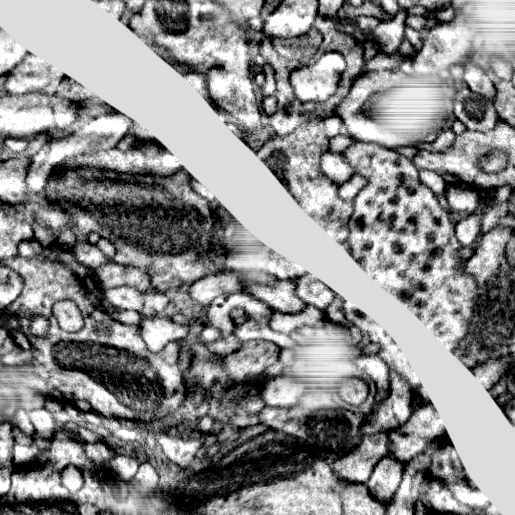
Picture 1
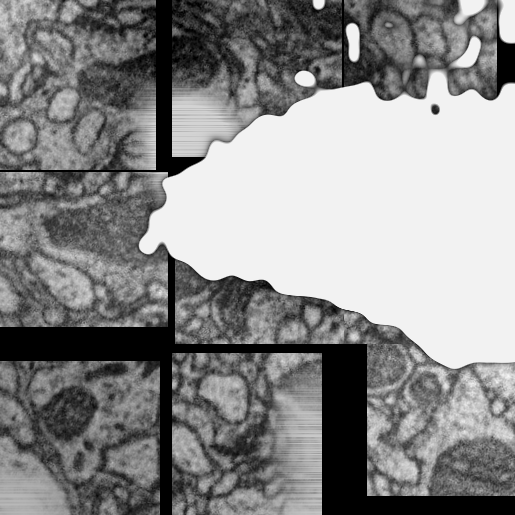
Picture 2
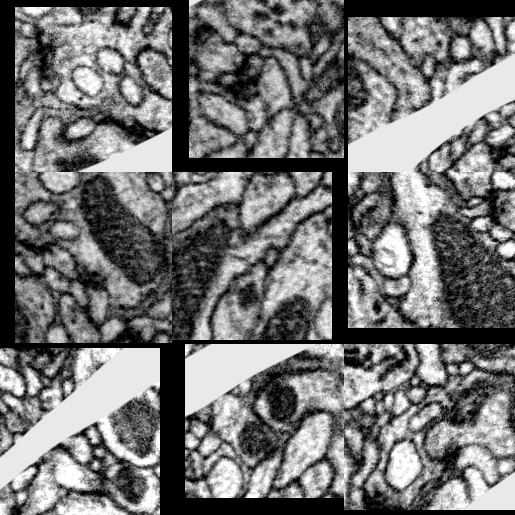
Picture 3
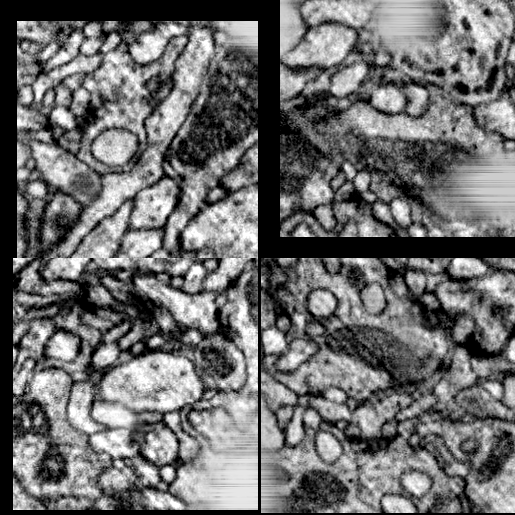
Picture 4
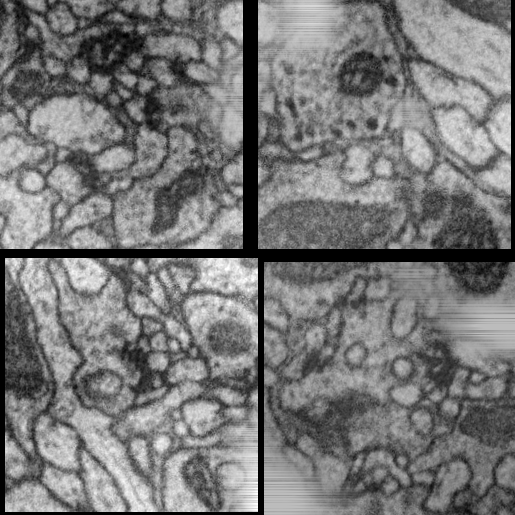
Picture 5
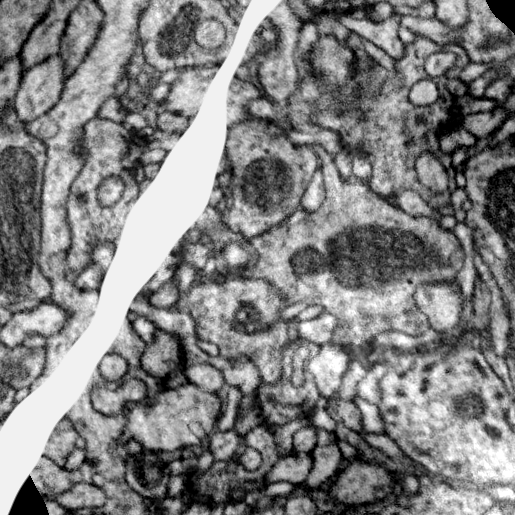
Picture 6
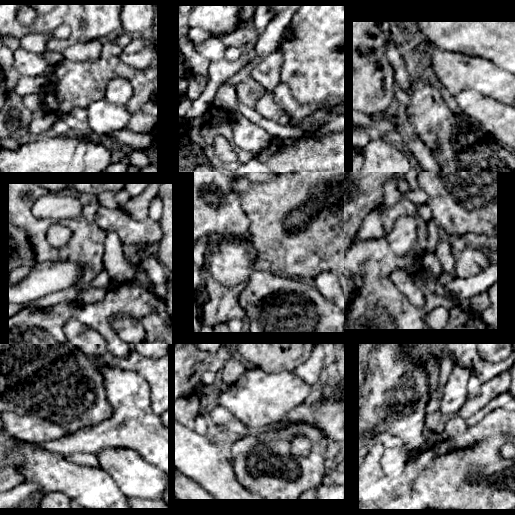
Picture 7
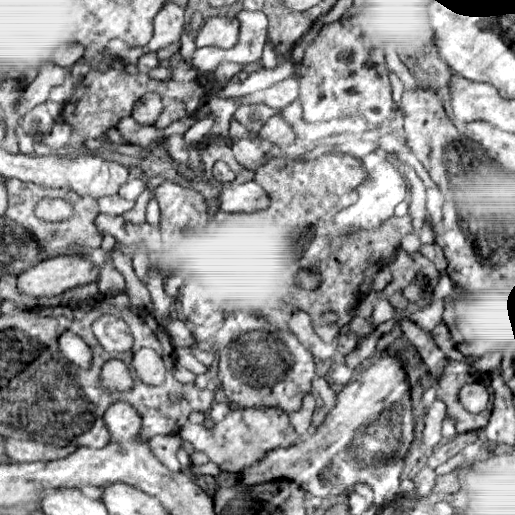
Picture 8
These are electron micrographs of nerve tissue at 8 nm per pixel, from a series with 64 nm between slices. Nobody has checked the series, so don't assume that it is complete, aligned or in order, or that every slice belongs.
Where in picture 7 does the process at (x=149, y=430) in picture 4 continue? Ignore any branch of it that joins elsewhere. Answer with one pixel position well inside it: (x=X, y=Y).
(x=112, y=221)

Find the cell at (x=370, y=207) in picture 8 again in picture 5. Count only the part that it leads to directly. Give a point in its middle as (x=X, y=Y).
(x=356, y=171)

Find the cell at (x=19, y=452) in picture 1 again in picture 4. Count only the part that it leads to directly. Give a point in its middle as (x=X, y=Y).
(x=295, y=429)

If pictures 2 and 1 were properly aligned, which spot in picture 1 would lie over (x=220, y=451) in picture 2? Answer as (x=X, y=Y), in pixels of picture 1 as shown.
(x=333, y=21)

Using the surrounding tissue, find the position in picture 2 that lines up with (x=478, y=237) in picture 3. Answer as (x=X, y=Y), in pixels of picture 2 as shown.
(x=82, y=203)

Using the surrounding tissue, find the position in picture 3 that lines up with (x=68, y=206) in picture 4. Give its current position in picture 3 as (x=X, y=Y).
(x=271, y=418)

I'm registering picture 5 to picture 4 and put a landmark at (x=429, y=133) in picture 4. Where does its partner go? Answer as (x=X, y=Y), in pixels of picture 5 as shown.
(x=334, y=191)

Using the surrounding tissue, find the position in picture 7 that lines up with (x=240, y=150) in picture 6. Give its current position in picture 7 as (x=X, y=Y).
(x=260, y=351)

